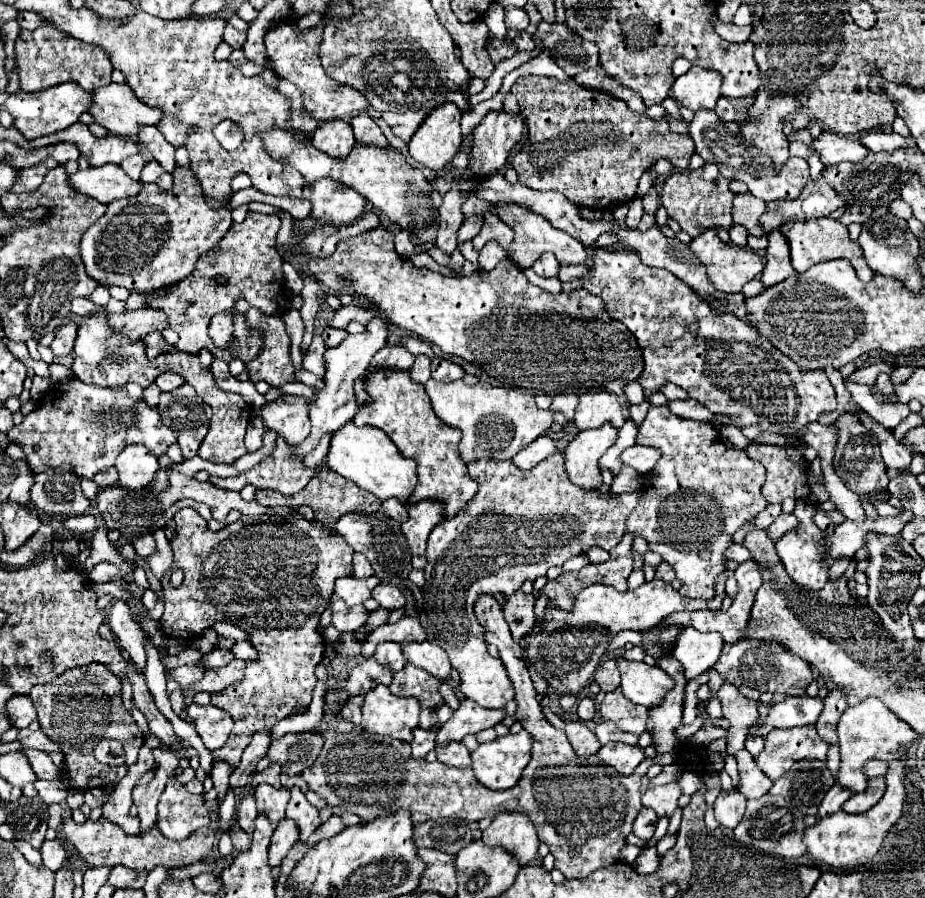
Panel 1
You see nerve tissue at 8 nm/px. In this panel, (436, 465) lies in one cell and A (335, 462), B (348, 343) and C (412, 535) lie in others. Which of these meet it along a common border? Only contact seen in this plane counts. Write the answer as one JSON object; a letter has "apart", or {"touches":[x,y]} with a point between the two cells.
{"A":{"touches":[399,453]},"B":{"touches":[356,413]},"C":{"touches":[433,499]}}

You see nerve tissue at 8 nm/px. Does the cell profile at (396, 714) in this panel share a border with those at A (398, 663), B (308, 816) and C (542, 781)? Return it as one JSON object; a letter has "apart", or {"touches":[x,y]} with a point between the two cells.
{"A":"apart","B":"apart","C":{"touches":[383,736]}}

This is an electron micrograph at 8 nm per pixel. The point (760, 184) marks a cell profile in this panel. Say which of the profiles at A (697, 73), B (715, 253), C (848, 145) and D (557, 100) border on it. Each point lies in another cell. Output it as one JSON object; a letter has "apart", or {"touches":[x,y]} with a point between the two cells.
{"A":{"touches":[704,108]},"B":"apart","C":{"touches":[797,156]},"D":{"touches":[693,141]}}

